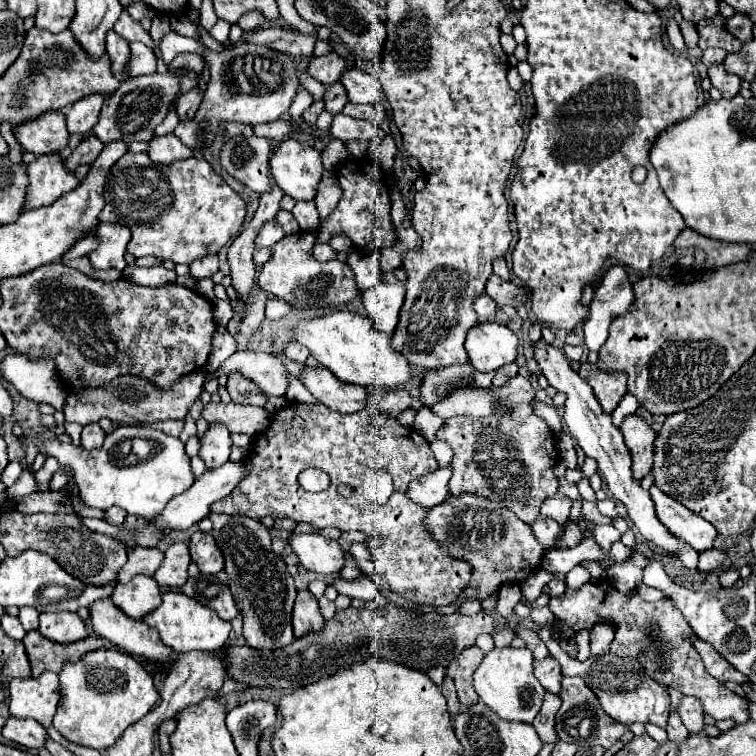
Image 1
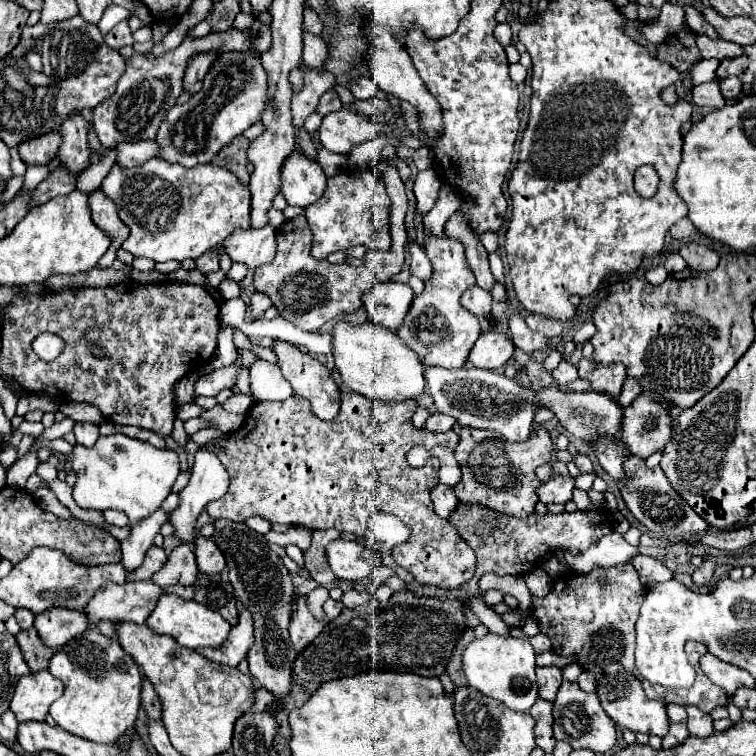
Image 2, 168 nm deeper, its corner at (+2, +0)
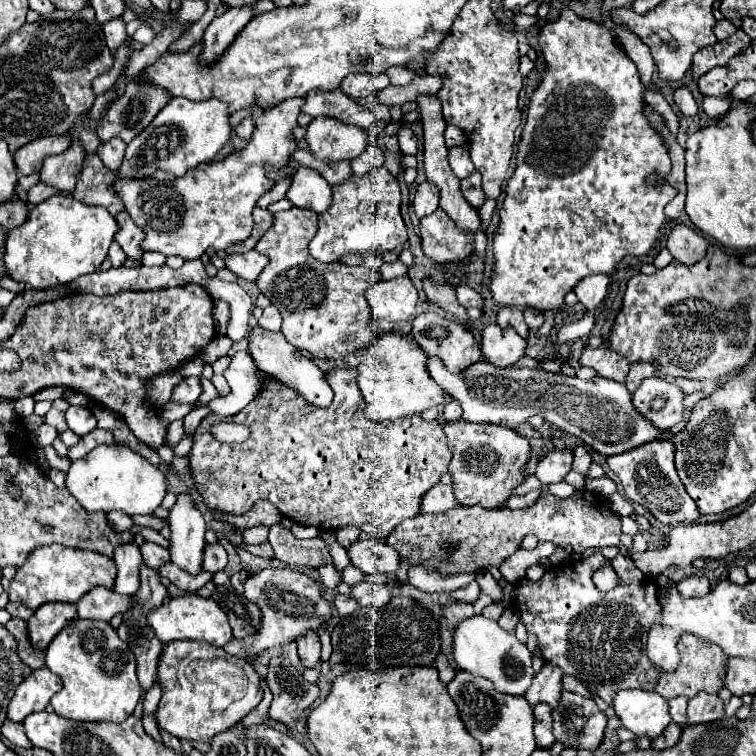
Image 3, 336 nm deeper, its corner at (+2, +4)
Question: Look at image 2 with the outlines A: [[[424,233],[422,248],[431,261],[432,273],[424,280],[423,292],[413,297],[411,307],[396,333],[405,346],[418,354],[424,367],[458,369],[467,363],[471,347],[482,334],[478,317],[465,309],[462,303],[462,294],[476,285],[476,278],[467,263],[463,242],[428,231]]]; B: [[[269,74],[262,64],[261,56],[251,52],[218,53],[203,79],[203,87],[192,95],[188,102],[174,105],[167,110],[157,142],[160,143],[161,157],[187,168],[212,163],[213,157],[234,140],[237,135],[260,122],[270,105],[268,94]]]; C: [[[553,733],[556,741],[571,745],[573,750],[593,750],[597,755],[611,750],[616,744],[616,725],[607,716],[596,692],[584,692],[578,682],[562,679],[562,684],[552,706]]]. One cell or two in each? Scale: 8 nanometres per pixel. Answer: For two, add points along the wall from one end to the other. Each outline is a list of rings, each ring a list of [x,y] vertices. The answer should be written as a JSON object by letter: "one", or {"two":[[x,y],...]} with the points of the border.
{"A":"one","B":"one","C":"one"}

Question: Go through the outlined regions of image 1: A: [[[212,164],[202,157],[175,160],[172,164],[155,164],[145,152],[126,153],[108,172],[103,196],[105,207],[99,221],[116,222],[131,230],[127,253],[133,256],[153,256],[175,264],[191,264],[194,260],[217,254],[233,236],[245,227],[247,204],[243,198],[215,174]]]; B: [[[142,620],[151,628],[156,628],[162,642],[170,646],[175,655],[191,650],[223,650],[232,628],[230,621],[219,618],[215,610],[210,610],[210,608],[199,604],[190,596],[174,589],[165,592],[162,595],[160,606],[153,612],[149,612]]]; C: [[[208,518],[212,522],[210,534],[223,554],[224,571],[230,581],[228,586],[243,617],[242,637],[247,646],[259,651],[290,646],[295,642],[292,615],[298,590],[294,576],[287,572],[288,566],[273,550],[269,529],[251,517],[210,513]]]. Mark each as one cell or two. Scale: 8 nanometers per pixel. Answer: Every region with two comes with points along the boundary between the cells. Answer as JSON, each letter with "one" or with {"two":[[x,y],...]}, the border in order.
{"A":"one","B":"one","C":"one"}

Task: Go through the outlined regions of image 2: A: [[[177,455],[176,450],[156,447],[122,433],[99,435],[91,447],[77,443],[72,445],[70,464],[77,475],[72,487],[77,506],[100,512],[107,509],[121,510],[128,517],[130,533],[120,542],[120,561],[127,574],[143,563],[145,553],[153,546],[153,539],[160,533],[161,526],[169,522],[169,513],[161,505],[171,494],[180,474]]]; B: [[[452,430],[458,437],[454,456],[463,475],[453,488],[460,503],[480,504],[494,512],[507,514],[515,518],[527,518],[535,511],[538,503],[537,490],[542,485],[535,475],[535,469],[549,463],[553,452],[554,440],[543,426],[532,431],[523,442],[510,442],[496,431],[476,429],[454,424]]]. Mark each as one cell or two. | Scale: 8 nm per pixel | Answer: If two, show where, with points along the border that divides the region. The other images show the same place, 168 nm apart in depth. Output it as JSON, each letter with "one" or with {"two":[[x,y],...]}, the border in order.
{"A":{"two":[[160,507],[157,507],[151,513],[129,526]]},"B":"one"}

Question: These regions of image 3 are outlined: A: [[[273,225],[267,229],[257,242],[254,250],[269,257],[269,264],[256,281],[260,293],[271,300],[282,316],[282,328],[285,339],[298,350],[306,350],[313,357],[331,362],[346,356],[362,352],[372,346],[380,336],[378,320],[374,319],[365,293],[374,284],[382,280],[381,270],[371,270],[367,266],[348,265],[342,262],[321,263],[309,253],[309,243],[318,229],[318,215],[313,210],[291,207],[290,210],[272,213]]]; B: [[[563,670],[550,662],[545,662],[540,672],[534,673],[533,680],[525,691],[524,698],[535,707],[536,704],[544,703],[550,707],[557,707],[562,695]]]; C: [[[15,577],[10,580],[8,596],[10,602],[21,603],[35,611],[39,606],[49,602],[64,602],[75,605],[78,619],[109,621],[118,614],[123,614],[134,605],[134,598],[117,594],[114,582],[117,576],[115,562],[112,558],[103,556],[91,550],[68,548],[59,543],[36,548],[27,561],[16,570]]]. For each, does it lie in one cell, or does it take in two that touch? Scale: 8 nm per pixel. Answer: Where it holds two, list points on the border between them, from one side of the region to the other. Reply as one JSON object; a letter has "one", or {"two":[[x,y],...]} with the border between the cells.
{"A":"one","B":"one","C":{"two":[[111,589],[98,585],[73,604]]}}

